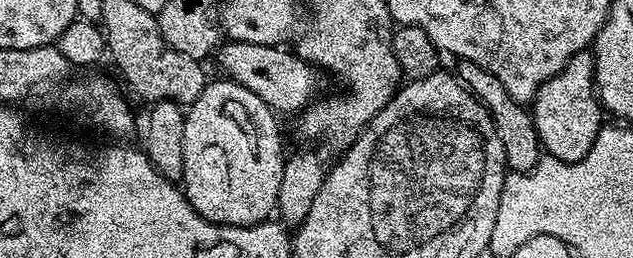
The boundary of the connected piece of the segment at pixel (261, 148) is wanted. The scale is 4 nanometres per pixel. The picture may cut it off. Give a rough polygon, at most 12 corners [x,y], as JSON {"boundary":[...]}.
{"boundary":[[229,78],[184,121],[186,199],[213,223],[275,214],[279,116]]}

